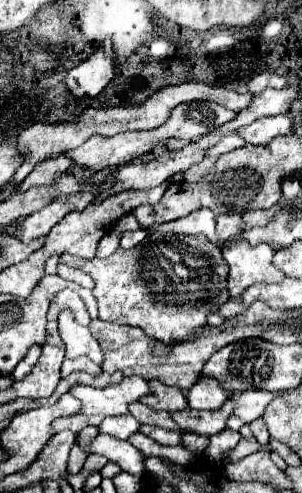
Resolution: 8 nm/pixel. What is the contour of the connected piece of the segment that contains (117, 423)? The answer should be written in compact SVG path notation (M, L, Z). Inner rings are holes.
M121 415L121 417L107 417L101 427L99 433L107 433L111 437L117 439L129 439L133 433L139 431L139 421L135 421L131 415Z

